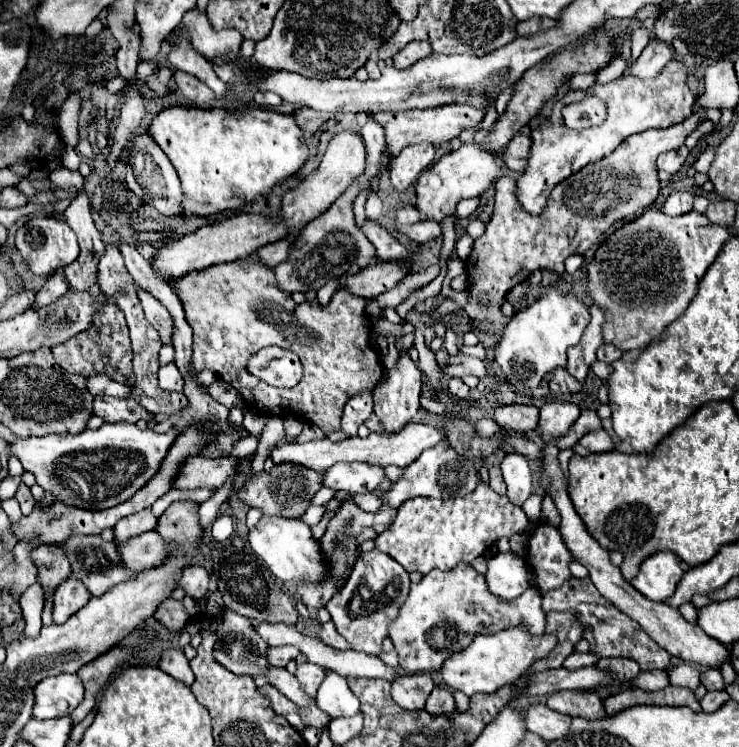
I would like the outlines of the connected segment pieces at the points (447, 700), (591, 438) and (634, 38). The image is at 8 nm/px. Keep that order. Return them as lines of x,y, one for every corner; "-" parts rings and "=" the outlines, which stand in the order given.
436,687
428,701
426,701
426,707
424,707
430,715
450,715
456,707
454,707
454,697
452,697
452,691
450,689
440,689
=
604,429
586,433
586,435
574,445
574,453
576,453
576,455
602,453
602,451
610,451
610,449
614,449
614,443
612,443
610,435
608,435
=
634,27
630,33
630,41
632,41
632,59
636,61
650,41
650,31
646,27

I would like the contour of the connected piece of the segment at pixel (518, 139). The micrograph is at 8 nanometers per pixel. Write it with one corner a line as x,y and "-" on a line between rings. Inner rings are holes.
514,135
514,139
506,145
506,149
502,151
502,157
504,157
504,165
512,171
518,171
522,173
524,167
526,167
526,159
528,159
528,153
530,153
530,137
526,135

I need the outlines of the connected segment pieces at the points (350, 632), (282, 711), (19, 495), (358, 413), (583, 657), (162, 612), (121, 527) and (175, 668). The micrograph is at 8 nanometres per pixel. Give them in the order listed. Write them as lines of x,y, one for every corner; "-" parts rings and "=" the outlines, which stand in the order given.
374,549
368,553
360,553
358,563
352,569
350,581
344,585
340,593
336,593
326,603
326,609
330,611
332,621
338,627
338,633
348,639
352,649
364,651
368,655
378,655
382,651
382,641
386,637
388,625
392,623
392,619
396,619
402,603
408,597
408,591
408,571
390,555
=
264,685
262,689
260,689
268,699
270,699
270,703
272,703
272,709
278,713
278,715
282,715
296,731
304,731
304,721
300,719
300,715
298,715
298,709
294,707
294,703
290,703
290,701
286,701
282,695
280,695
280,691
278,689
274,689
272,685
=
20,483
18,491
16,491
16,499
18,499
20,509
22,509
24,515
28,515
28,513
34,509
34,505
36,505
36,501
34,501
34,497
32,497
32,493
30,493
30,487
26,487
24,483
=
360,391
350,399
344,407
344,419
342,419
342,431
346,431
348,437
354,437
358,433
358,427
372,415
372,391
=
572,653
566,661
564,661
564,667
566,669
580,669
580,667
588,667
588,665
594,665
600,657
594,655
594,653
=
166,599
154,613
154,619
160,621
168,631
180,631
190,621
190,615
182,601
=
146,509
120,519
118,525
114,527
114,537
116,541
126,541
130,535
140,535
144,531
152,531
154,527
156,527
156,517
152,515
150,509
=
166,649
166,651
162,651
158,667
162,671
166,671
168,675
172,675
174,679
186,683
186,685
192,685
192,681
194,681
194,673
192,673
190,663
188,663
182,649

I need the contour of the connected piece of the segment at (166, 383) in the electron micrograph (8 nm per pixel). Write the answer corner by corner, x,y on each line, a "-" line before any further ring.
168,363
168,365
160,367
160,387
170,389
170,391
182,391
184,379
182,379
182,373
178,371
176,363

